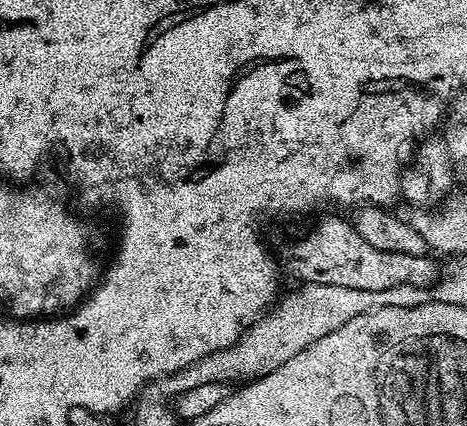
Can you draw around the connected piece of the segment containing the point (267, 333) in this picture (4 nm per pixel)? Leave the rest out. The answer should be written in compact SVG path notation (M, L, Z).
M321 284L299 285L297 292L281 299L271 310L264 313L259 320L253 320L243 331L244 352L264 352L264 364L275 370L285 364L294 354L306 350L306 346L318 342L318 338L326 338L326 334L334 334L338 326L346 326L350 318L358 318L358 314L366 314L369 308L385 308L386 306L406 306L413 308L416 304L425 303L425 289L420 286L406 288L387 288L371 292L356 290L351 286L322 286Z

